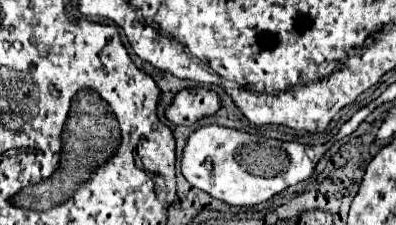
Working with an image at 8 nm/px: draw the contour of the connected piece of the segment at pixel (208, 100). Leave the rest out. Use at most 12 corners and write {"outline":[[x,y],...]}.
{"outline":[[182,89],[166,117],[194,125],[220,109],[216,91]]}

